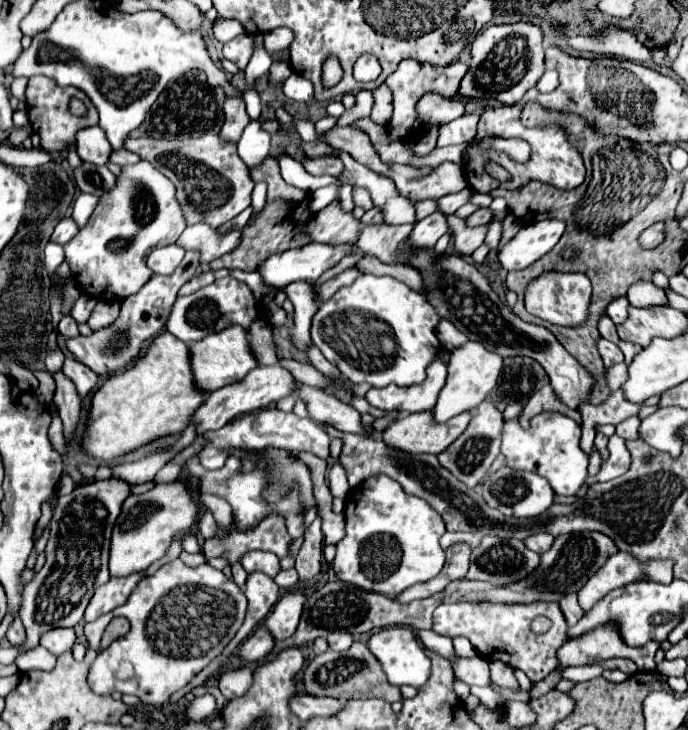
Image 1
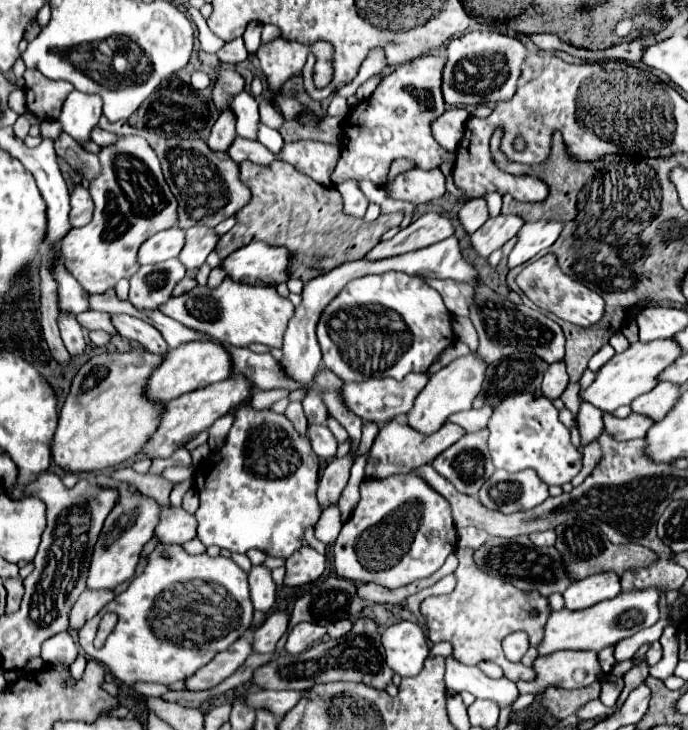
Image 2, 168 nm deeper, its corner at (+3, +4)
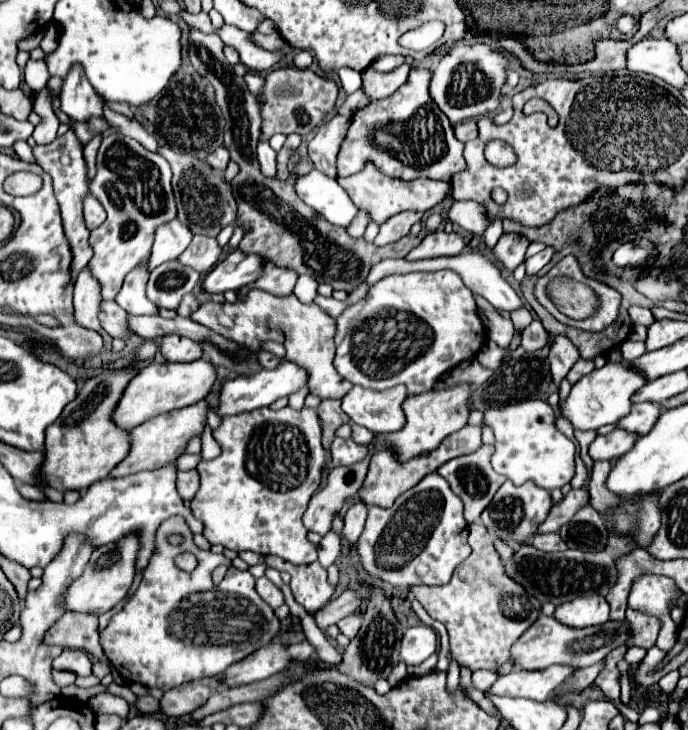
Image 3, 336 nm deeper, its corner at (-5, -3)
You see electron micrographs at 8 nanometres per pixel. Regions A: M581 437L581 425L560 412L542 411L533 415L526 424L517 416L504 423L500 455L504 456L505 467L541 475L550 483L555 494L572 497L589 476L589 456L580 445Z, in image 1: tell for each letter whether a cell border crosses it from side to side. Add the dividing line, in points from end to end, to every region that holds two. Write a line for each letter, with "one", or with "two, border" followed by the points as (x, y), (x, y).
A: one

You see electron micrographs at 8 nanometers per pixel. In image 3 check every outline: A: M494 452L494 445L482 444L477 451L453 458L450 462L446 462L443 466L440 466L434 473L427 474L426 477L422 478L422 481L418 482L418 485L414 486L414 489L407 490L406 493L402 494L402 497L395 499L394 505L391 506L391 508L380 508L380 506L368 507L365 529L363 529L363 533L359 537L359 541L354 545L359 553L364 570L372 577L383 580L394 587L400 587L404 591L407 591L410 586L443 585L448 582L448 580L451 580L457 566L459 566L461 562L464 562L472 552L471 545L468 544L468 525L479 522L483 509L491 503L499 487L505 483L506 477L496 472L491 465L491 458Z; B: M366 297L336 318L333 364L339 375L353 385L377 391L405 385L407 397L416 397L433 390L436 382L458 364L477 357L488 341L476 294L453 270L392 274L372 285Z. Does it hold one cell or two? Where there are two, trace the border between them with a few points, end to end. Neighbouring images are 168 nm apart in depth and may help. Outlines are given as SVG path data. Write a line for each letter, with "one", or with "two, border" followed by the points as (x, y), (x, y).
A: two, border (436, 470), (462, 502), (463, 516), (468, 524)
B: one

